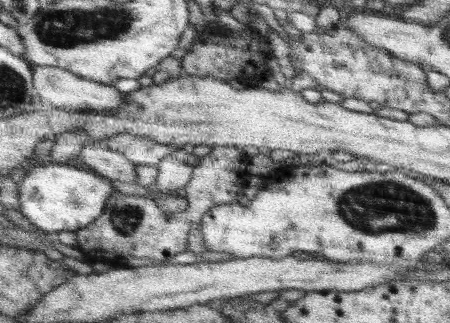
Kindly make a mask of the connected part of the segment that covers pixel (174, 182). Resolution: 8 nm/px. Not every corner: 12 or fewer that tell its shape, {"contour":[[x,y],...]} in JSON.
{"contour":[[195,146],[174,149],[156,166],[150,197],[184,188],[199,157]]}

